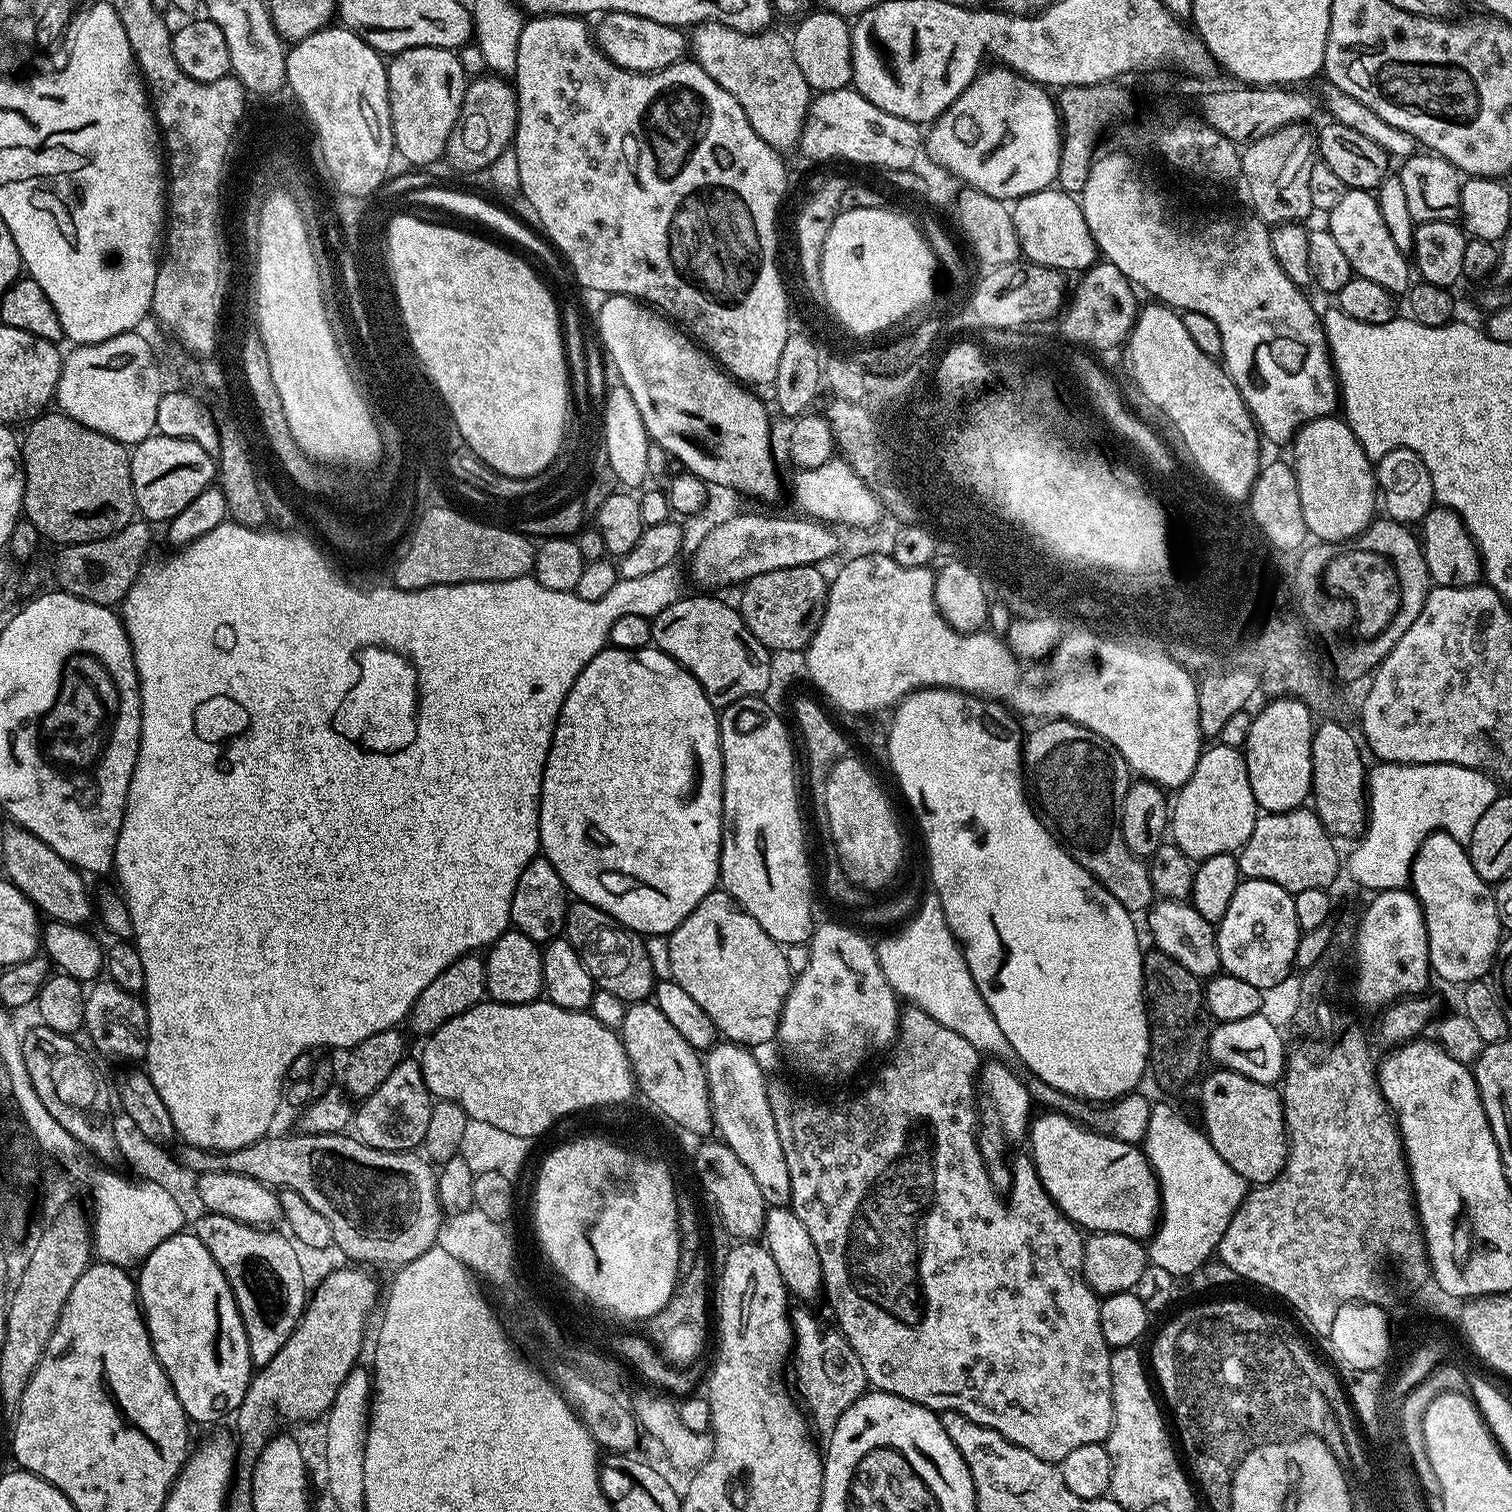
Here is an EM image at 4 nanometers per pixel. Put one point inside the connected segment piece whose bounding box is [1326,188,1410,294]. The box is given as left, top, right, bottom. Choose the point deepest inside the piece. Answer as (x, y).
(1357, 224)

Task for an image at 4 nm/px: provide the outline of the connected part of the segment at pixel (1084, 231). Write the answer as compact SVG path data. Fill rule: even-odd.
M1049 186L1041 192L1022 196L1011 205L1014 230L1025 261L1056 268L1065 274L1083 273L1098 260L1098 249L1090 234L1085 209L1075 195Z

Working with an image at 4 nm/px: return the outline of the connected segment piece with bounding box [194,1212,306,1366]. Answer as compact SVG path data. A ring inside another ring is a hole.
M208 1212L195 1221L194 1234L210 1250L214 1262L218 1262L220 1269L232 1287L232 1293L236 1299L236 1305L240 1311L240 1317L246 1330L248 1349L253 1365L262 1366L286 1346L290 1334L296 1328L304 1314L306 1307L306 1292L304 1296L304 1268L300 1265L300 1256L297 1245L287 1235L279 1236L267 1227L252 1227L234 1218L224 1217L222 1214Z

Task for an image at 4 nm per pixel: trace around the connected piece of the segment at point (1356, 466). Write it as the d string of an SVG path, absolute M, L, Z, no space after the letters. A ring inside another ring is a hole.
M1337 415L1308 420L1292 440L1294 462L1303 518L1307 533L1321 543L1344 543L1359 536L1375 517L1378 483L1372 461L1349 427Z

